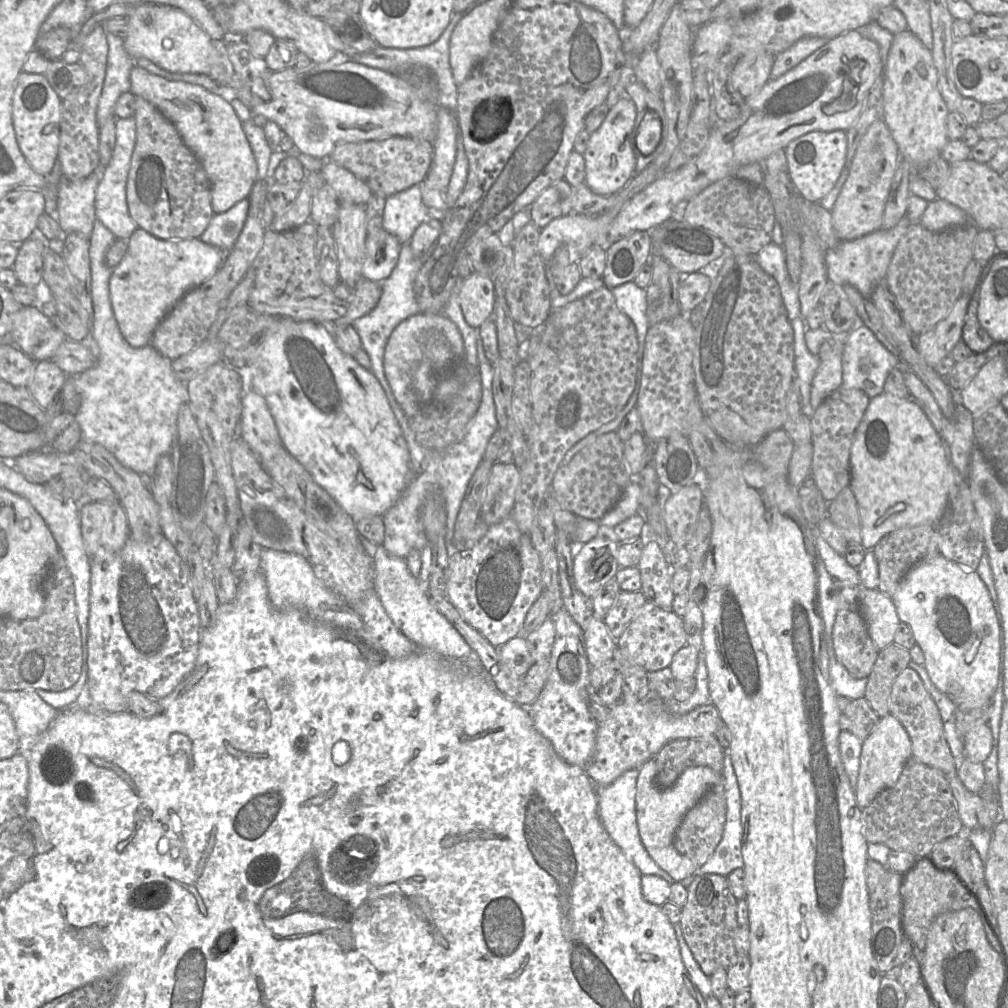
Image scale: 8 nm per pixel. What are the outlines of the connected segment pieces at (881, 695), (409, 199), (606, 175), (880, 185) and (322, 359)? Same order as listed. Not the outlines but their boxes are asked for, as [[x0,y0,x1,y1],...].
[[864,643,911,716],[382,183,433,245],[584,96,637,196],[831,119,899,242],[251,318,410,521]]

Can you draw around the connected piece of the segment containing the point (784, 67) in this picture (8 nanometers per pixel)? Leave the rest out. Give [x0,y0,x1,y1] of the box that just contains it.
[770,37,832,80]

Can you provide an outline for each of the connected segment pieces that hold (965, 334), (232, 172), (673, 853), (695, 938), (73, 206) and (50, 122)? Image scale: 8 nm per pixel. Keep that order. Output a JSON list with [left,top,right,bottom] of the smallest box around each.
[[962,286,995,353],[130,65,257,215],[635,758,722,866],[680,874,739,977],[56,167,103,241],[12,72,62,177]]

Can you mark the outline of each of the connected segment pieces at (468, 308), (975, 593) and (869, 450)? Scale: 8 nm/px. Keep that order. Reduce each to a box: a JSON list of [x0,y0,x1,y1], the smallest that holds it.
[[459,272,496,329],[892,554,1002,708],[849,394,955,551]]

